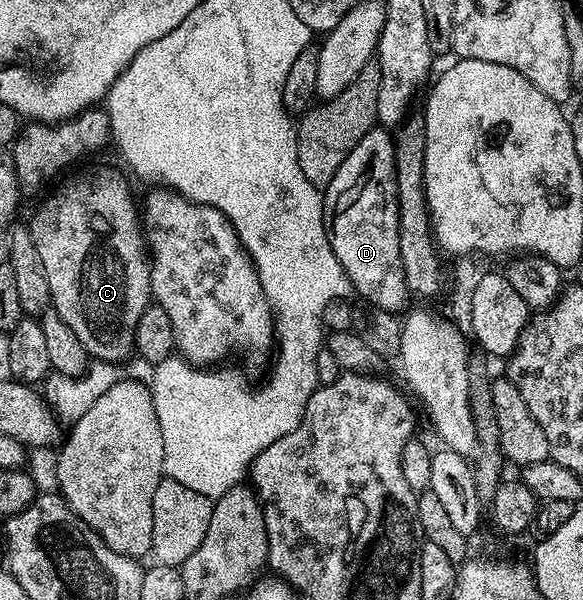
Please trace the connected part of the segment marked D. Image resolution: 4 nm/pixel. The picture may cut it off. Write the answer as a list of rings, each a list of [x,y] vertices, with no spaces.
[[[373,127],[342,161],[334,181],[323,192],[324,224],[328,227],[330,245],[336,262],[342,265],[347,282],[352,283],[377,308],[399,312],[400,306],[410,298],[406,273],[402,269],[402,253],[398,249],[398,193],[396,192],[396,141],[391,130]]]

